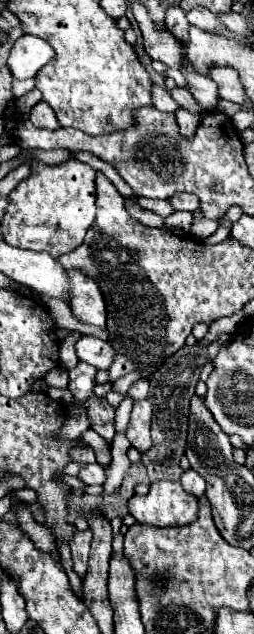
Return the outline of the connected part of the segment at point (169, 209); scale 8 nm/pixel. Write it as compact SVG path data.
M138 196L135 200L141 207L151 210L163 218L166 218L175 212L174 208L169 204L169 200L148 199Z

